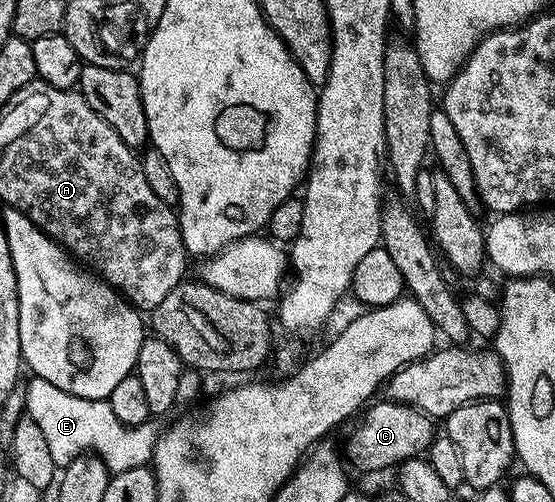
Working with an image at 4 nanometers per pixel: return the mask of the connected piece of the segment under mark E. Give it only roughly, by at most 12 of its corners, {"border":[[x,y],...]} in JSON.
{"border":[[43,378],[24,386],[52,460],[102,458],[111,475],[147,465],[160,433],[131,428],[105,398]]}

